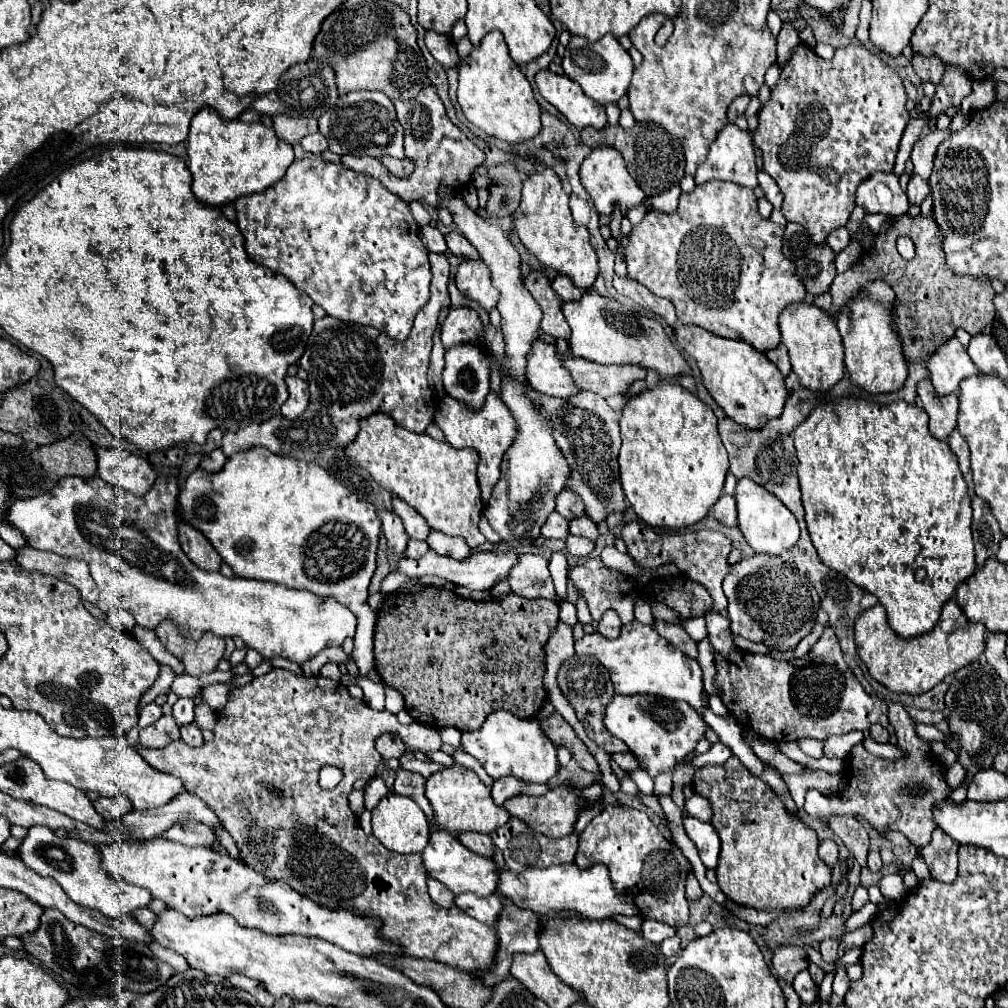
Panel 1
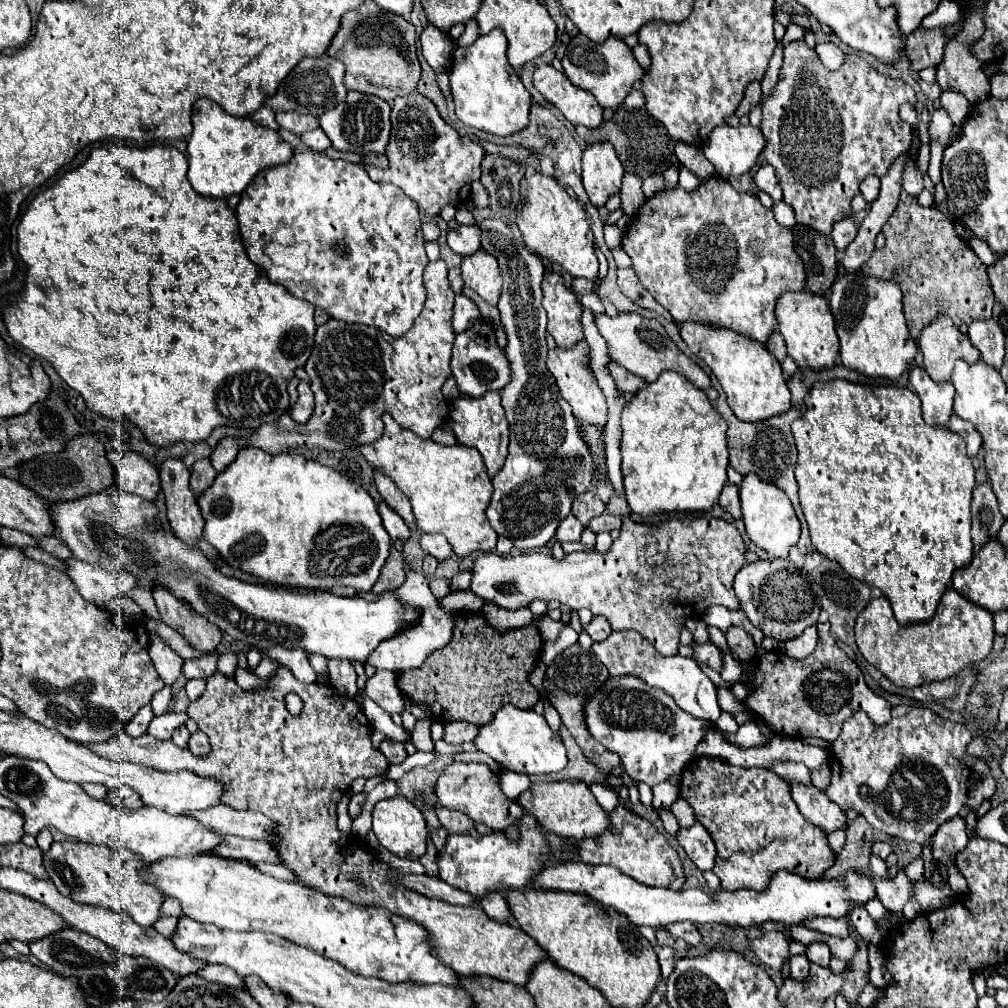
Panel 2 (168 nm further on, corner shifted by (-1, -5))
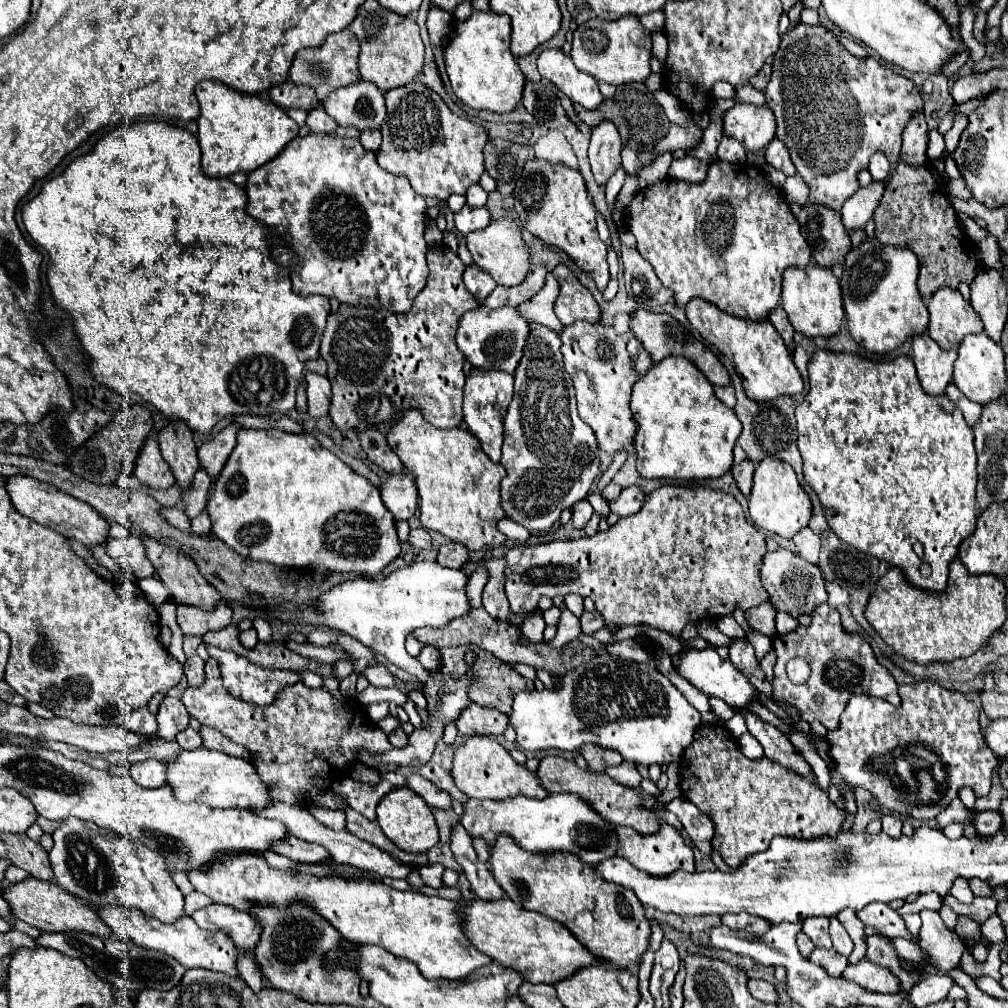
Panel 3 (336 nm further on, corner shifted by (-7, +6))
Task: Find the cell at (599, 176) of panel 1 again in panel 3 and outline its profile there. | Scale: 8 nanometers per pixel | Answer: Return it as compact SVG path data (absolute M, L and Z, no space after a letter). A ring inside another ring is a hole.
M604 121L600 127L592 129L588 157L598 185L606 185L606 181L616 173L616 169L620 169L620 151L622 139L612 121Z

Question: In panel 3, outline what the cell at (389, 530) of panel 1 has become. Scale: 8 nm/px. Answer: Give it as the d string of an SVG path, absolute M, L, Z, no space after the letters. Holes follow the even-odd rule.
M404 469L400 475L390 475L380 483L380 493L386 509L396 521L408 521L418 507L418 493L412 475Z

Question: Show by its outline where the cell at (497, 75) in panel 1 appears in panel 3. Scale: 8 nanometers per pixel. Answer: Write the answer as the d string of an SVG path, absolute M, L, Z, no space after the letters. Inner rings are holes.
M474 11L470 19L456 23L452 39L444 49L444 59L452 91L464 105L494 113L510 113L520 103L526 79L510 53L508 15Z

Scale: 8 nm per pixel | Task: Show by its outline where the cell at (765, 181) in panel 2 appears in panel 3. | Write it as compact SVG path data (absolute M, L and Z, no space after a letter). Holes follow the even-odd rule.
M774 139L774 141L766 147L766 161L768 161L768 165L772 165L774 169L782 171L782 173L788 175L788 177L796 173L794 165L792 165L792 161L790 161L790 157L788 157L788 149L782 145L780 139Z

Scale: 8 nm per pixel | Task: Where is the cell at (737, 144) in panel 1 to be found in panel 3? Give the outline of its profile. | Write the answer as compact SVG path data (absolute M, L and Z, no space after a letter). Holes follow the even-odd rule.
M736 103L722 115L722 135L740 141L746 151L764 149L776 135L774 113L768 107Z

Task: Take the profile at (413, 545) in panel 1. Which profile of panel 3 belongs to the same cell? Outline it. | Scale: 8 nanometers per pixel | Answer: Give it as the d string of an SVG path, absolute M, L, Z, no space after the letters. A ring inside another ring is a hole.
M446 543L438 549L438 557L436 561L442 565L442 567L450 567L450 569L460 569L462 563L468 561L468 549L460 543Z

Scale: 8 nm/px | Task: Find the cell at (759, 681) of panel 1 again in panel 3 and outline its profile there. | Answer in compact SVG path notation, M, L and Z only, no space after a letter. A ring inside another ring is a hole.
M826 603L812 611L810 627L798 625L792 633L772 637L772 647L776 651L776 667L774 667L774 681L772 681L772 697L778 707L796 707L800 719L812 723L820 721L828 731L840 725L840 715L852 695L874 695L892 705L900 705L898 685L894 677L876 661L868 641L858 635L850 635L842 629L840 615L836 609L828 607ZM794 657L802 657L808 661L812 673L806 683L794 685L786 677L786 663Z

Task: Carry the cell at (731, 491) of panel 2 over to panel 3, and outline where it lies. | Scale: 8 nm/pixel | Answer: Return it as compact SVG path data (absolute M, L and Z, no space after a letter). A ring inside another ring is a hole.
M744 461L740 465L734 465L732 467L732 477L738 485L738 489L742 491L744 497L750 495L750 487L752 487L752 475L754 475L754 463L752 461Z

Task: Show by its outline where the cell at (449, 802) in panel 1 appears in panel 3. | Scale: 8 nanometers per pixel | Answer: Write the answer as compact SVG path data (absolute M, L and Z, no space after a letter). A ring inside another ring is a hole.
M470 737L464 745L456 747L454 765L452 765L450 773L456 781L456 787L474 799L504 801L508 797L516 797L516 795L544 799L548 795L542 789L540 781L536 781L536 775L530 773L524 765L518 765L508 755L508 751L498 741L494 741L492 737Z

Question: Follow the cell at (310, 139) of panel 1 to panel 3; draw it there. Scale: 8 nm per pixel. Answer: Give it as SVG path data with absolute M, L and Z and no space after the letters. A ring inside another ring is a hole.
M322 107L308 113L306 125L310 127L312 133L322 133L322 135L330 135L330 133L334 133L338 129L338 125L332 123L332 117L328 117L328 113L322 111Z

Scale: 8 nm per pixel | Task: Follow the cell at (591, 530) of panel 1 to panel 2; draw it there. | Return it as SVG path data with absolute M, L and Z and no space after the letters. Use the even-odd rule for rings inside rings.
M602 514L602 516L596 516L590 524L588 524L588 528L592 530L592 532L610 532L610 530L614 530L614 528L620 528L620 524L622 524L622 516L614 516L614 514Z

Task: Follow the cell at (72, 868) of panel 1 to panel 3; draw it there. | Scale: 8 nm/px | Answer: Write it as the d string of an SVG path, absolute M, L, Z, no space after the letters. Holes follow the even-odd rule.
M68 819L52 833L54 847L50 849L50 863L54 877L68 893L98 905L136 907L142 913L172 923L184 915L184 895L172 881L172 873L160 853L148 849L144 843L132 843L112 831L100 829L92 821Z

